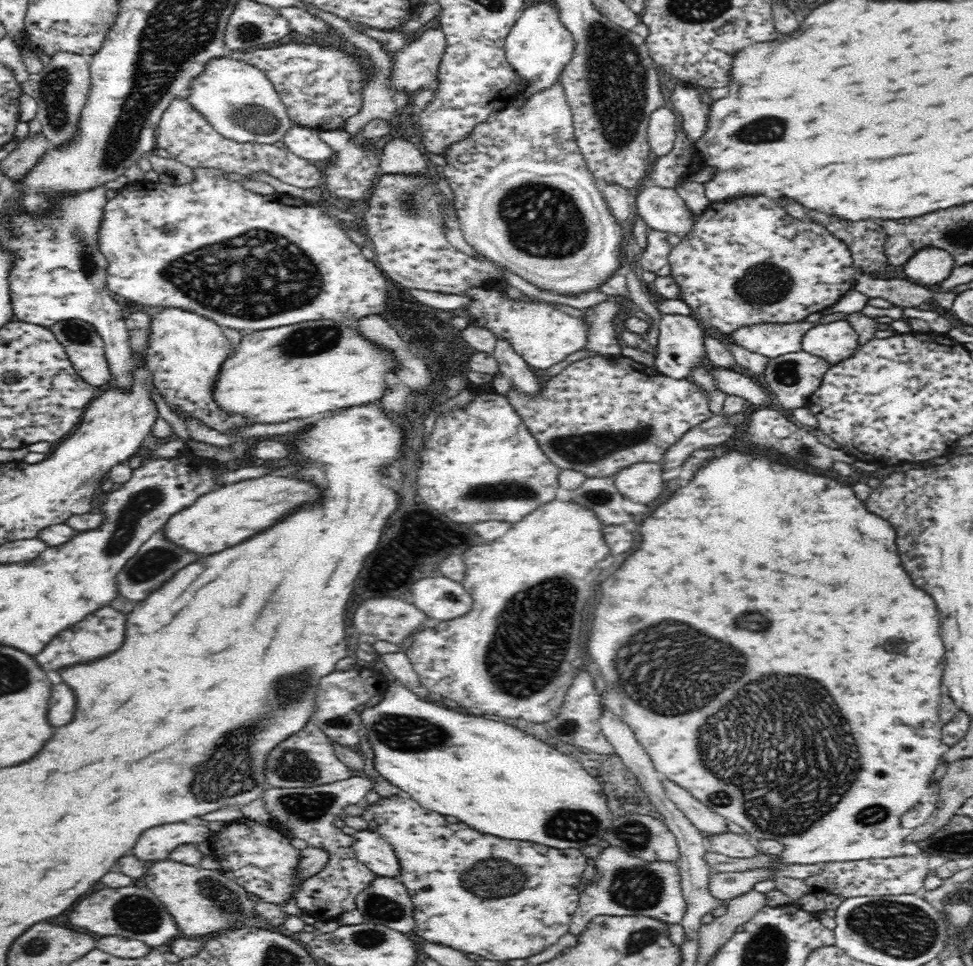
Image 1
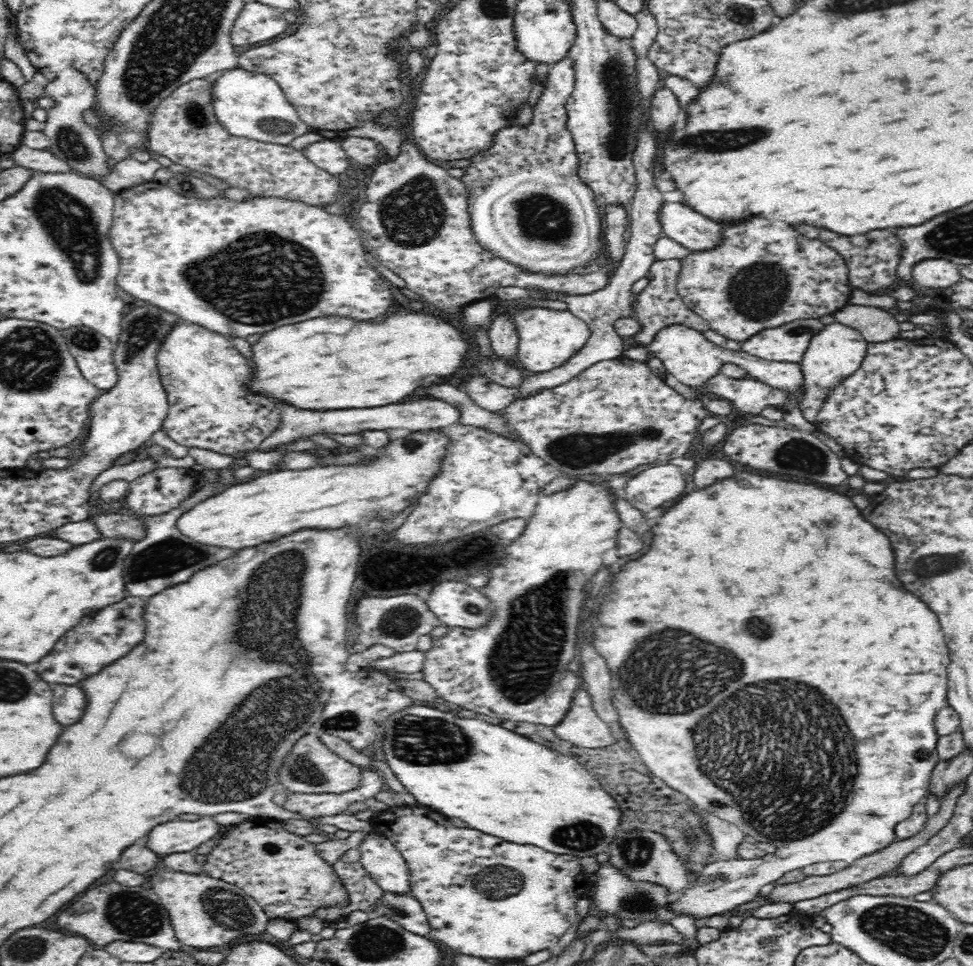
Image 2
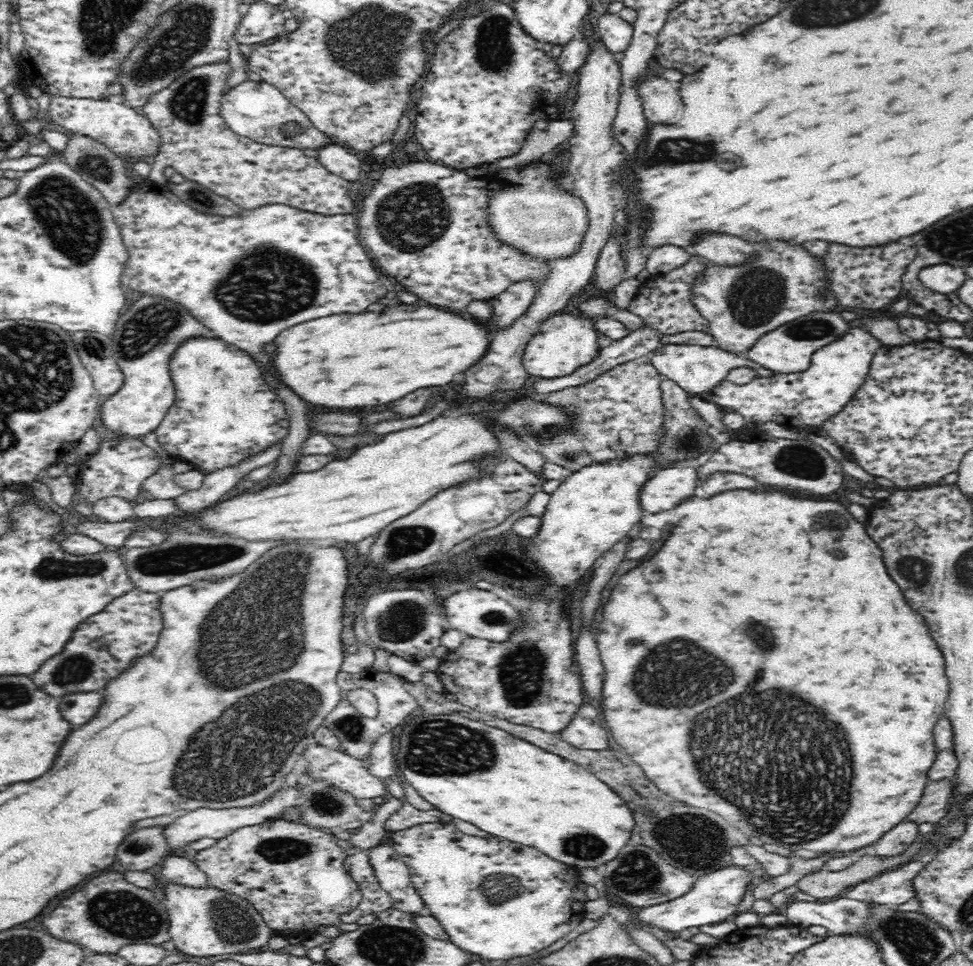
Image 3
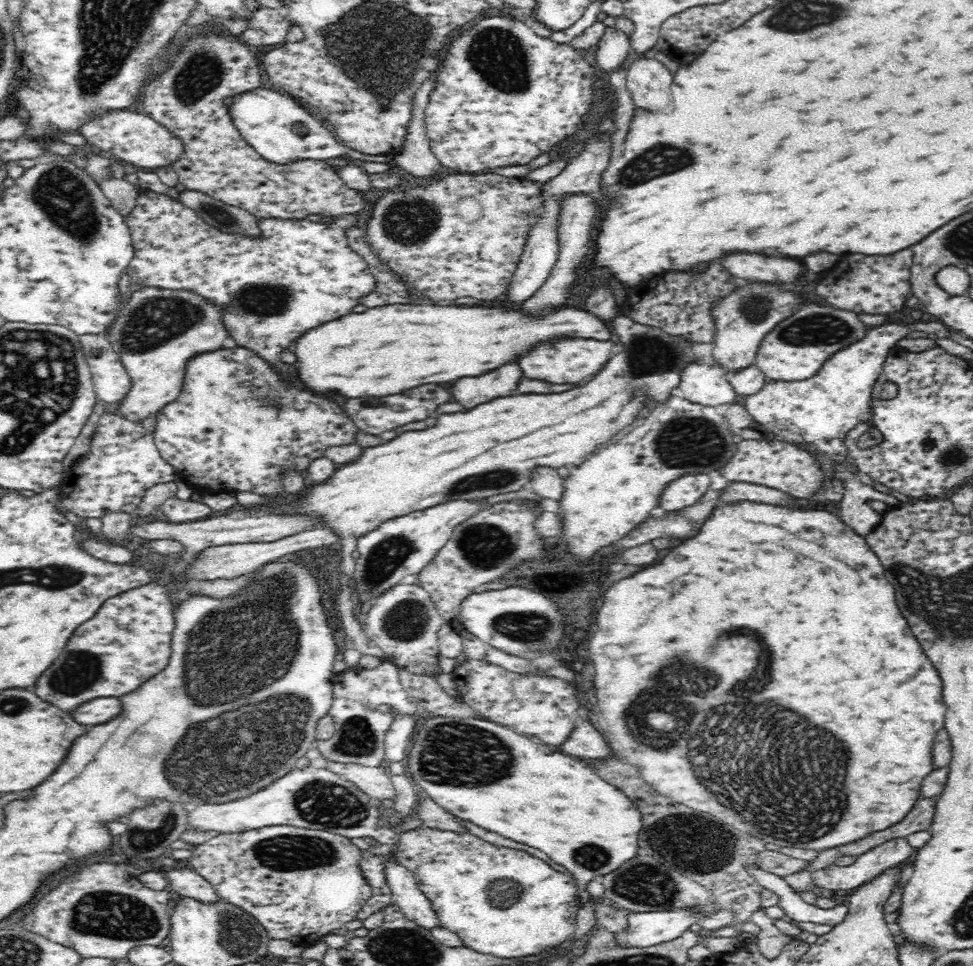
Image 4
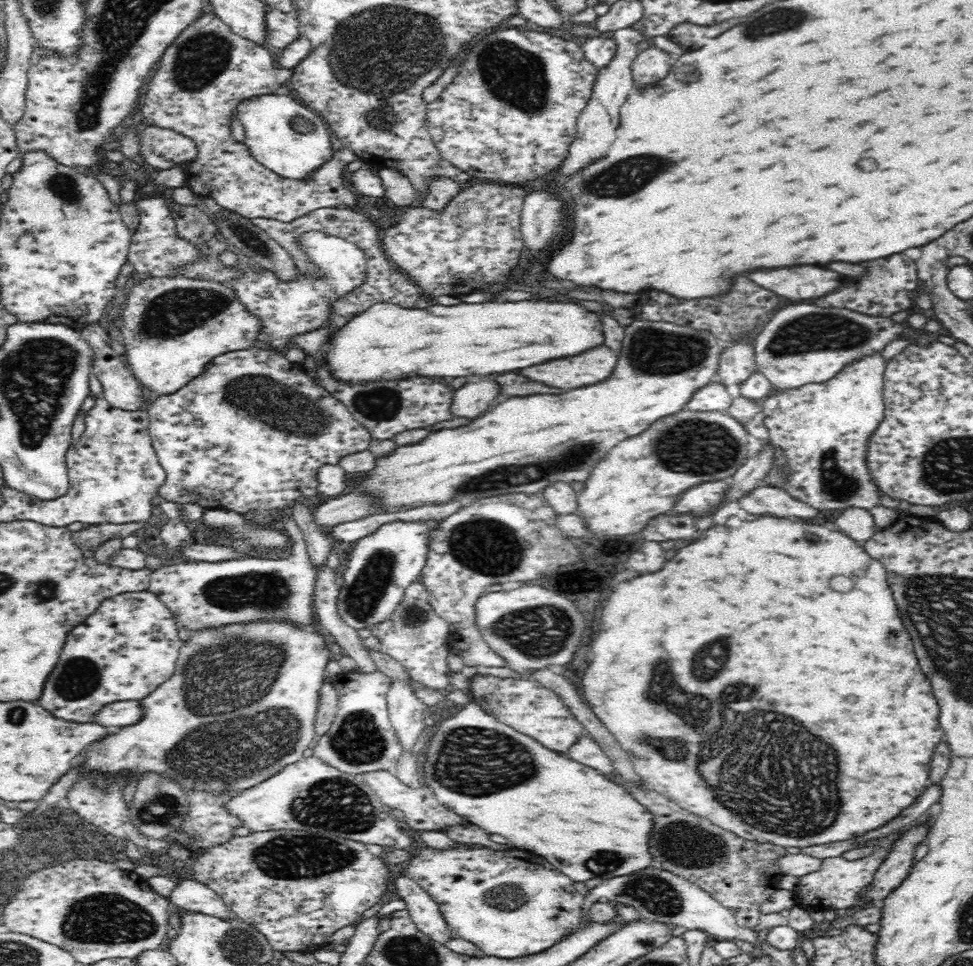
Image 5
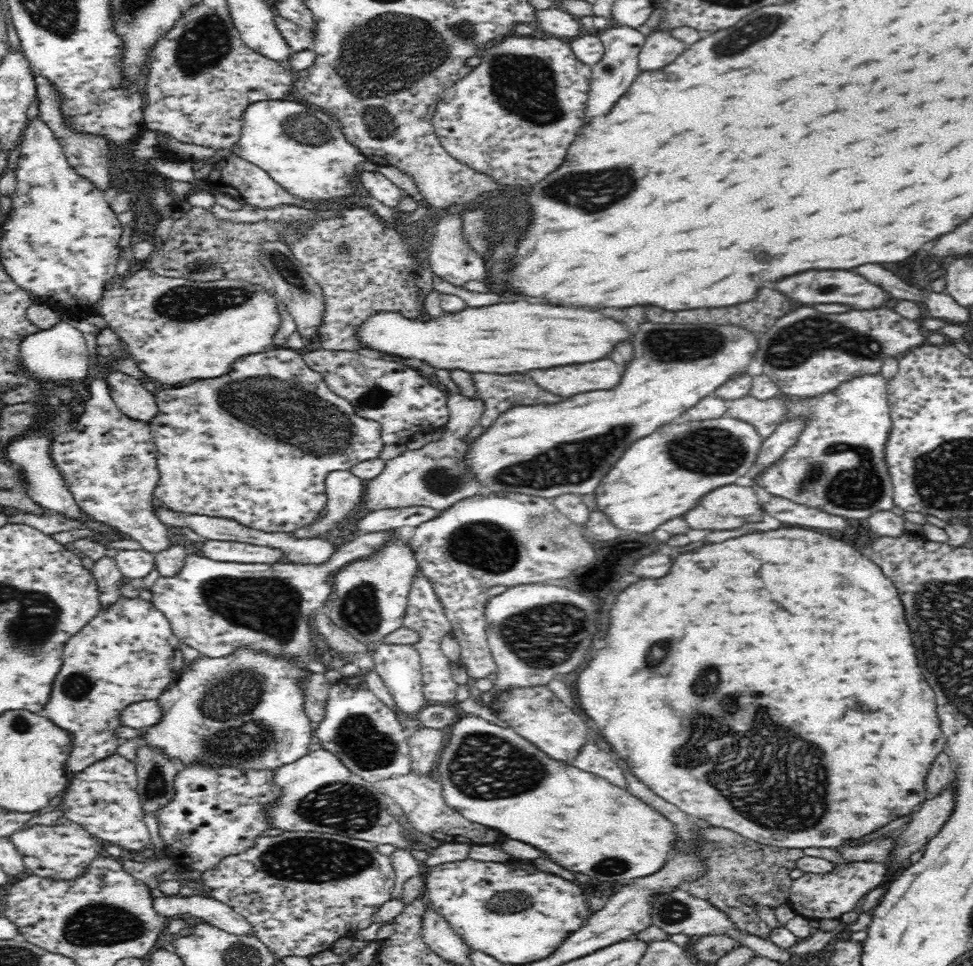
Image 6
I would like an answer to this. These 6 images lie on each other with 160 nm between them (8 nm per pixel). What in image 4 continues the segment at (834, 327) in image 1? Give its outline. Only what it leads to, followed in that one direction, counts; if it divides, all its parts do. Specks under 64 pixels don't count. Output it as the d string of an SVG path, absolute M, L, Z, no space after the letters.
M934 319L915 321L906 325L884 323L880 326L872 327L868 331L869 334L866 339L857 344L850 345L844 350L840 350L832 358L826 360L824 367L816 376L808 378L806 381L798 382L768 380L766 386L758 394L742 396L744 407L754 417L754 421L761 426L766 436L772 437L778 442L786 442L792 446L797 446L811 454L816 461L824 480L809 496L812 502L822 502L824 504L824 502L840 502L842 500L844 492L846 492L846 485L844 485L842 479L837 478L839 473L834 469L836 466L843 466L843 470L849 472L850 475L854 475L854 477L858 474L859 468L854 468L852 464L848 464L850 453L848 452L848 447L844 445L844 440L848 438L846 434L850 430L854 430L858 424L872 425L872 416L874 416L874 405L872 405L874 395L872 395L872 390L874 390L874 384L880 378L882 368L885 366L886 357L889 356L889 349L896 346L898 341L914 332L934 333L939 338L950 337L950 334L952 334L950 329Z

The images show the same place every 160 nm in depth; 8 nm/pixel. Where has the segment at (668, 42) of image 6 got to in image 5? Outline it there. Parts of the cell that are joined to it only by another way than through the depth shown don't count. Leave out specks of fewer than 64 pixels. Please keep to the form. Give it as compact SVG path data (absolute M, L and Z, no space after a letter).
M651 44L635 56L631 66L634 85L643 87L662 80L670 72L671 63L672 55L668 51Z

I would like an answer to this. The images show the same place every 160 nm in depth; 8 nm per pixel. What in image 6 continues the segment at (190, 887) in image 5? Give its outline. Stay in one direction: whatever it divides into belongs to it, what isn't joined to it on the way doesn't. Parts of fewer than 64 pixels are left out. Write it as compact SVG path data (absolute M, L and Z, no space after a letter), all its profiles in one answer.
M172 895L171 898L155 898L153 899L153 909L158 916L166 919L168 916L178 914L195 915L202 918L204 923L211 924L234 936L256 936L254 926L242 915L209 896Z

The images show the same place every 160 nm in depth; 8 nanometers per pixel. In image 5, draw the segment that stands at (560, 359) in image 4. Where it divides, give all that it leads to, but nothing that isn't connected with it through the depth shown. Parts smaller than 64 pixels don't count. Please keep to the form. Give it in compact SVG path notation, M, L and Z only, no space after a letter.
M602 346L602 350L594 350L594 354L584 354L582 358L566 358L562 362L546 362L546 366L534 366L530 370L522 370L522 374L530 380L542 382L552 388L572 390L604 382L614 374L618 355L610 348Z

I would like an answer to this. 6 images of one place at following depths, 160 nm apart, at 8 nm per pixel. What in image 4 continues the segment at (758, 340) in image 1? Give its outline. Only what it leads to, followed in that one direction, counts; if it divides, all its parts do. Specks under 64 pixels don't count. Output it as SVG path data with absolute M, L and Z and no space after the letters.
M805 302L761 340L754 364L771 381L806 381L816 376L834 354L866 339L870 328L860 320L858 313Z

